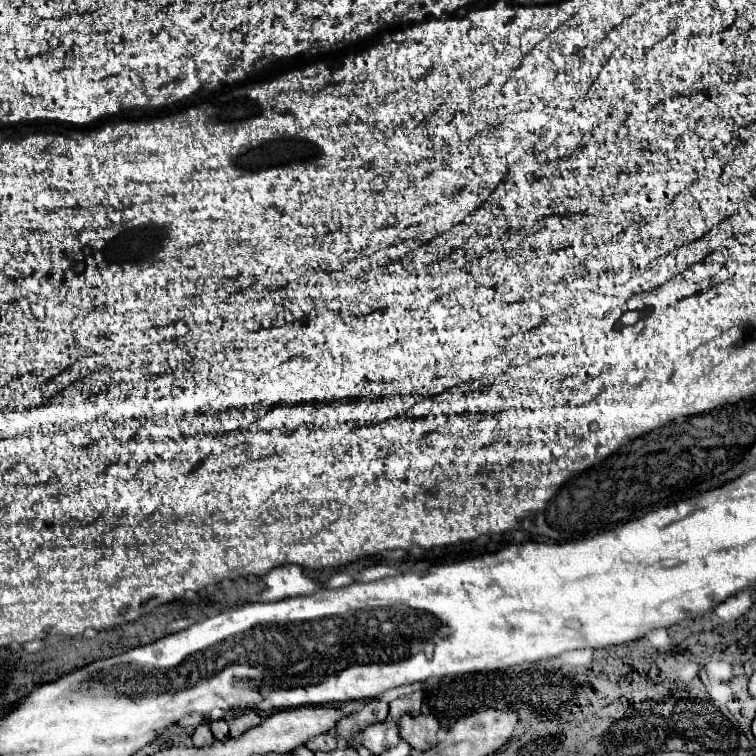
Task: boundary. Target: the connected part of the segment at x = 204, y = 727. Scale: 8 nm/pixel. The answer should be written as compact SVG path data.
M203 722L203 724L199 724L197 730L193 732L191 740L193 740L193 746L207 746L207 744L213 742L215 738L213 738L213 734L211 734L211 730L209 730L209 724Z

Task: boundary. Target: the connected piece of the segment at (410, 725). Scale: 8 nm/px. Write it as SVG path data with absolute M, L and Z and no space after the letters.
M403 714L397 720L399 726L399 736L411 744L415 750L429 750L437 744L437 732L439 732L439 722L433 714Z

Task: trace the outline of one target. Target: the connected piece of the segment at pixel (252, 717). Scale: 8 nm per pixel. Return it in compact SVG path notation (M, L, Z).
M245 710L245 712L241 712L239 716L231 718L231 736L237 738L237 736L241 736L245 730L257 726L259 722L261 722L261 716L259 716L255 710Z

